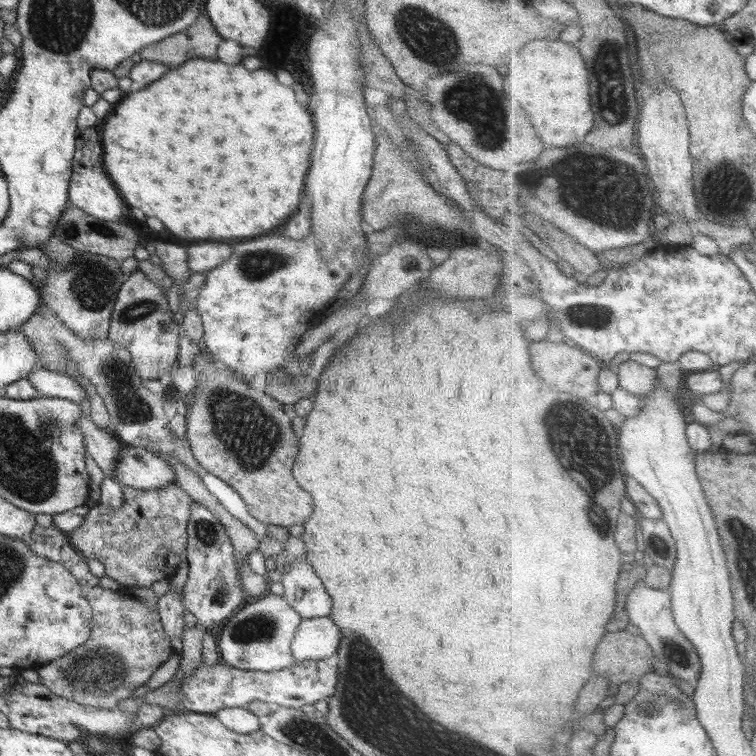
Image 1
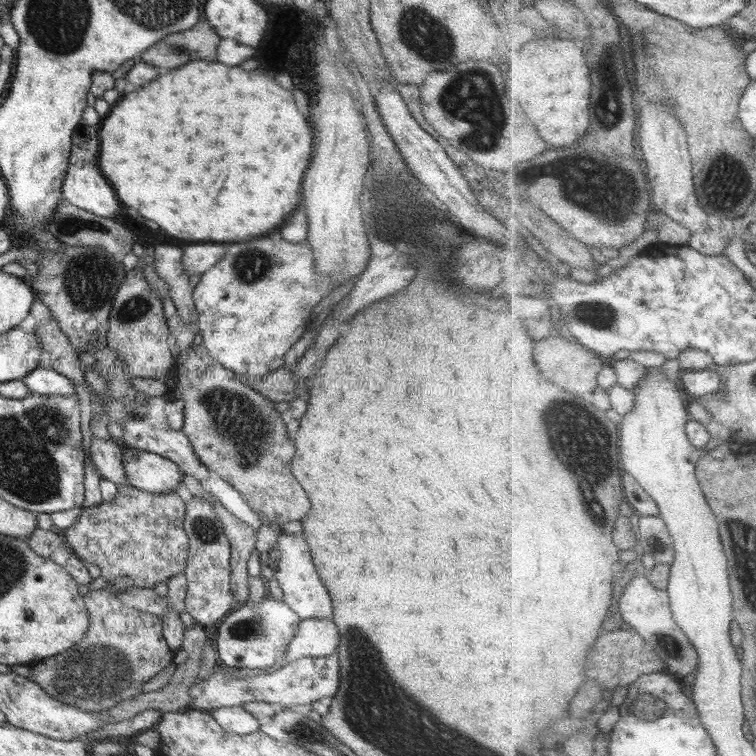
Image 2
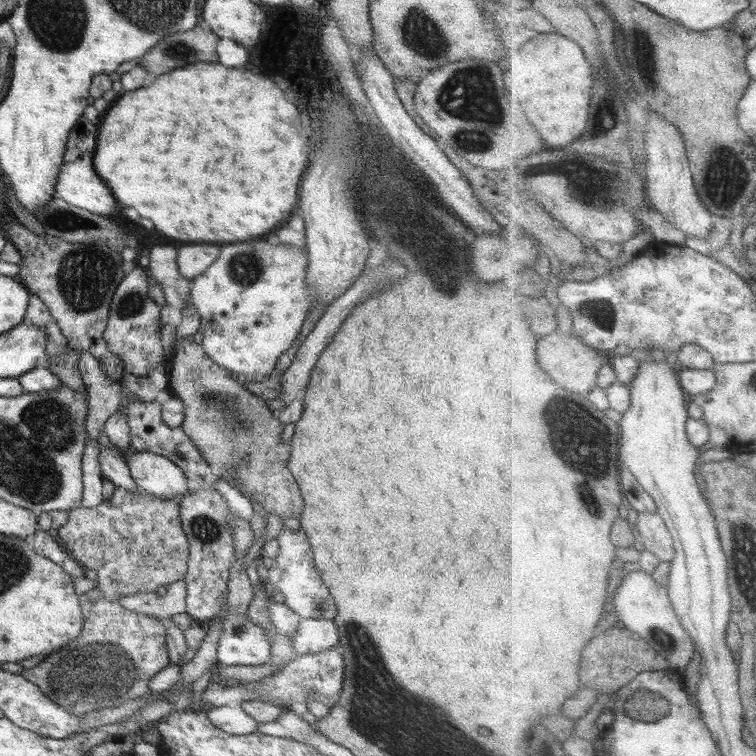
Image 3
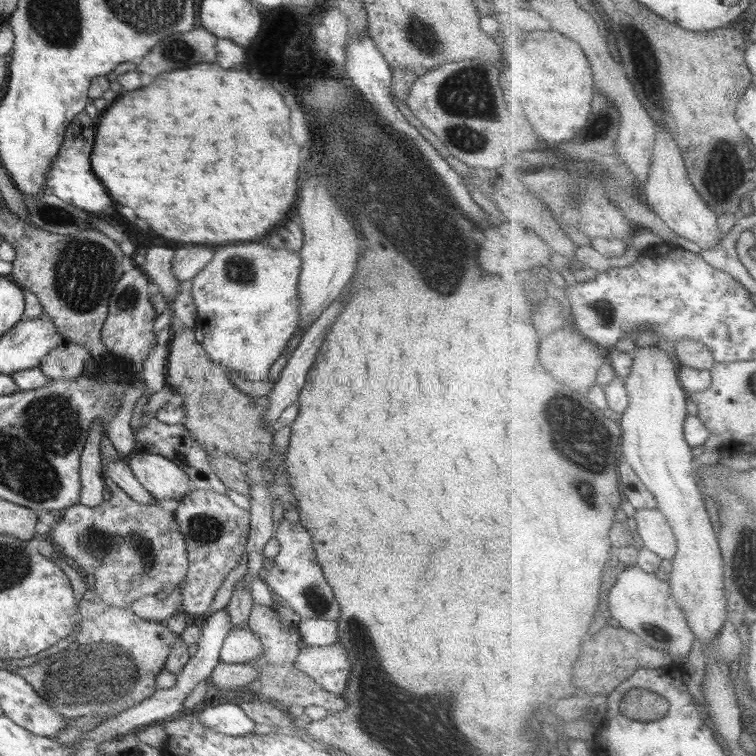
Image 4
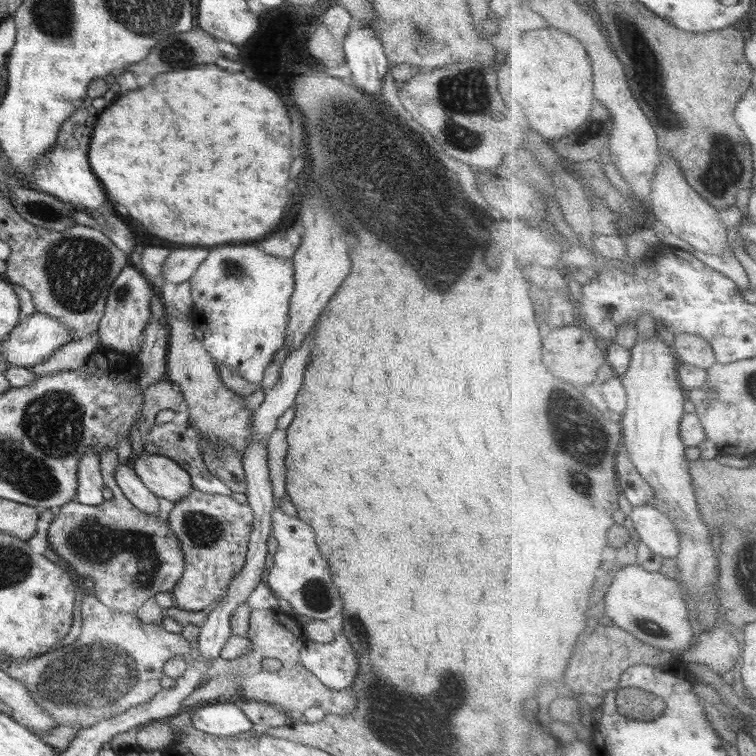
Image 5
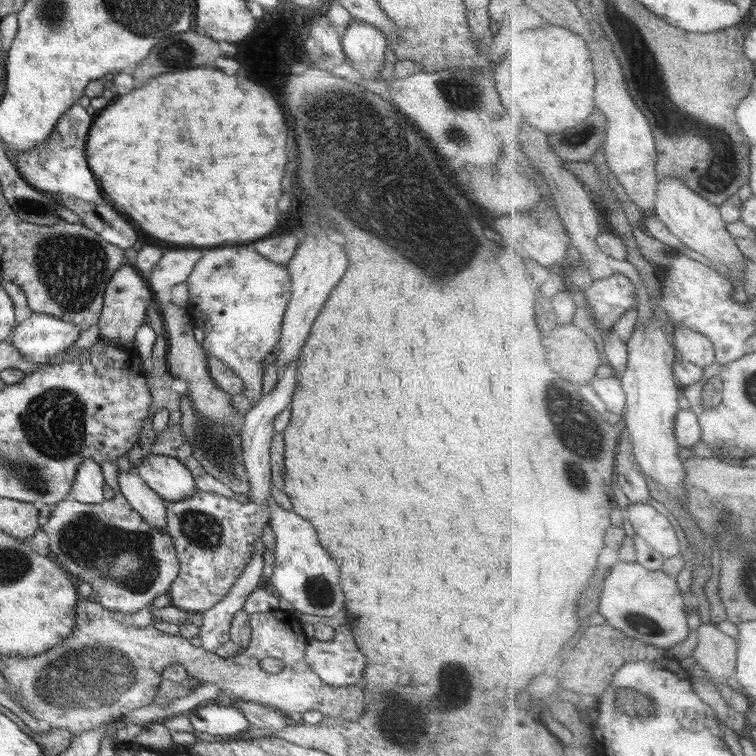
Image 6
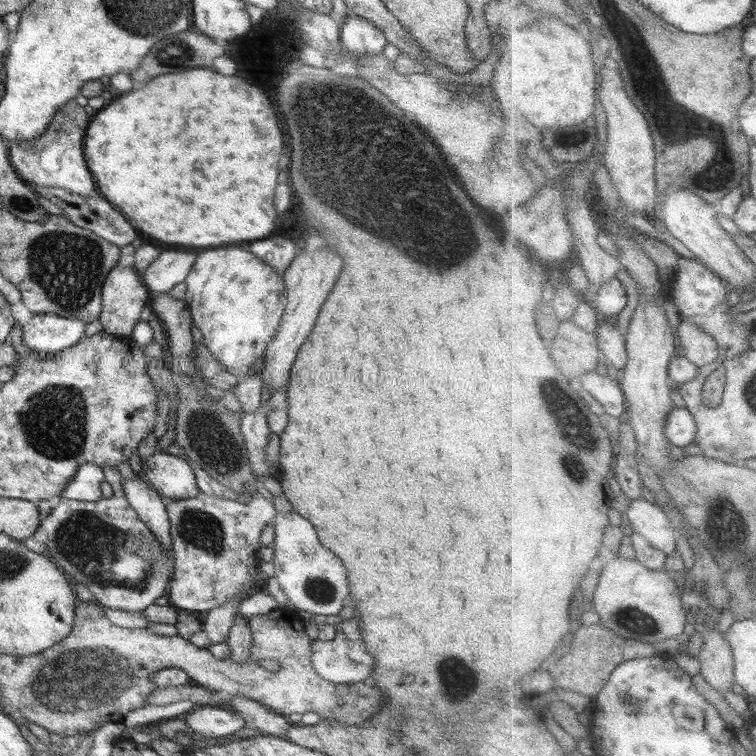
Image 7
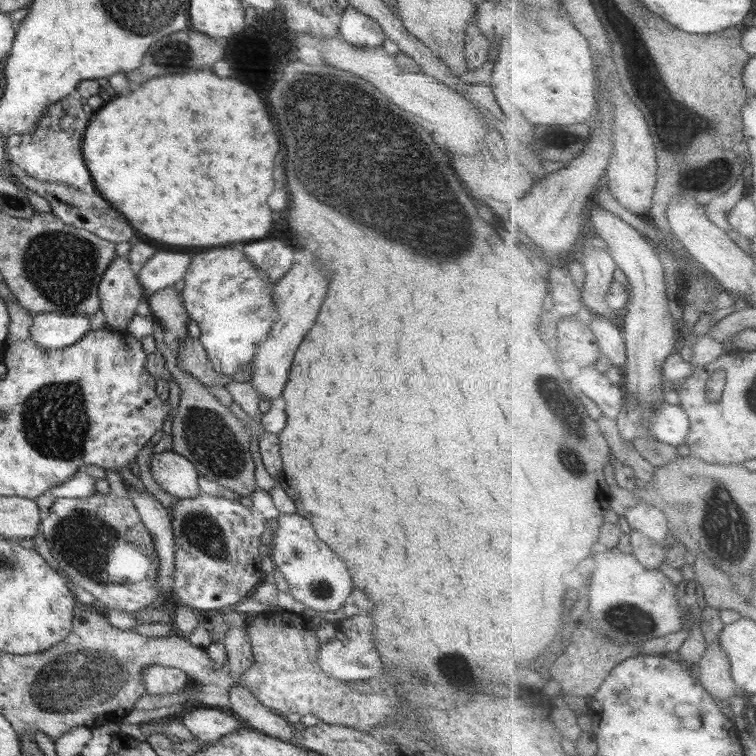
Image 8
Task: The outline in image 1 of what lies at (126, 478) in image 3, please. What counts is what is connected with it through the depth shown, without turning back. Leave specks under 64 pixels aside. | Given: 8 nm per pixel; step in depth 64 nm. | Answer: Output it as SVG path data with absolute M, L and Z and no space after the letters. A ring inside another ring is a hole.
M82 414L78 418L78 428L86 444L85 454L98 463L98 467L102 469L105 476L112 477L118 453L124 444L110 435L110 432L106 433L98 429L90 417L83 417Z

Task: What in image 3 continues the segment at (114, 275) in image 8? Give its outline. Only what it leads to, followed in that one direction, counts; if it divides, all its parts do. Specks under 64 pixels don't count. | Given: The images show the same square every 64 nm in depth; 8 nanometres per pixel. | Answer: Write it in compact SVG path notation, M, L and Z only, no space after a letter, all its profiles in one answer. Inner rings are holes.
M141 266L133 269L120 281L110 303L110 312L103 332L107 347L123 362L124 369L136 376L147 376L156 362L168 366L170 352L161 341L160 307L148 297L148 273Z

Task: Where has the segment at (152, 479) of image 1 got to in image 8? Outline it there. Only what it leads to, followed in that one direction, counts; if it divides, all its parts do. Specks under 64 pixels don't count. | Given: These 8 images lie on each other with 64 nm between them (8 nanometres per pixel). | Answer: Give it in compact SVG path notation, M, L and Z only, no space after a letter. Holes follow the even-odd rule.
M176 452L153 454L150 473L169 495L177 499L196 498L202 493L194 464Z

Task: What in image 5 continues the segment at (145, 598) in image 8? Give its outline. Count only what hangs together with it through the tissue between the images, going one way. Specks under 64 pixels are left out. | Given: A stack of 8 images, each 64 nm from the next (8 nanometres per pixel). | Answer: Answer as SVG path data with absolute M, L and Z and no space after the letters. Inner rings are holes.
M105 448L100 453L102 481L114 492L112 499L88 506L76 500L59 506L58 516L48 526L48 547L79 578L92 578L96 598L116 612L135 613L158 592L171 592L184 570L180 541L170 529L170 522L159 514L138 510L124 496L113 472L118 467L118 453Z

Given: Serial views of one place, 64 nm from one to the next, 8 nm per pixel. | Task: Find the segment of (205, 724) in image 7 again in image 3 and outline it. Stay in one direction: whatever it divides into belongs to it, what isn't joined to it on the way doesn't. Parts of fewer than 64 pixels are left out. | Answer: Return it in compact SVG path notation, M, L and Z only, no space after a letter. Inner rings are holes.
M241 706L208 707L205 713L216 728L228 734L240 736L258 731L259 722L246 714Z

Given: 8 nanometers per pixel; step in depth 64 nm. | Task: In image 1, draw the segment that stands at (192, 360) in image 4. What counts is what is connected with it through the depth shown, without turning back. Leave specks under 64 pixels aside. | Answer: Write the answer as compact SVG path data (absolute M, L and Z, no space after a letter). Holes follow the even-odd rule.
M204 346L194 357L193 377L196 390L187 408L185 436L192 456L207 473L214 474L237 490L249 506L250 514L262 524L284 528L303 525L310 518L315 504L312 496L298 484L292 474L291 468L300 452L299 438L294 435L292 427L292 416L286 414L284 406L264 391L252 389L249 380L243 379L230 368L220 368Z

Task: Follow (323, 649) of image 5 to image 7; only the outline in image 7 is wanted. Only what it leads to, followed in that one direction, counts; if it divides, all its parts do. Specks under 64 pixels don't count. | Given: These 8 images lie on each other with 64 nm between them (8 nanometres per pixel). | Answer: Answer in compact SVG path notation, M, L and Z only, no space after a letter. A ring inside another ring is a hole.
M354 616L349 622L336 624L336 636L329 641L314 640L311 648L311 661L319 676L339 684L352 684L372 680L375 658L371 656L362 640L360 617Z

